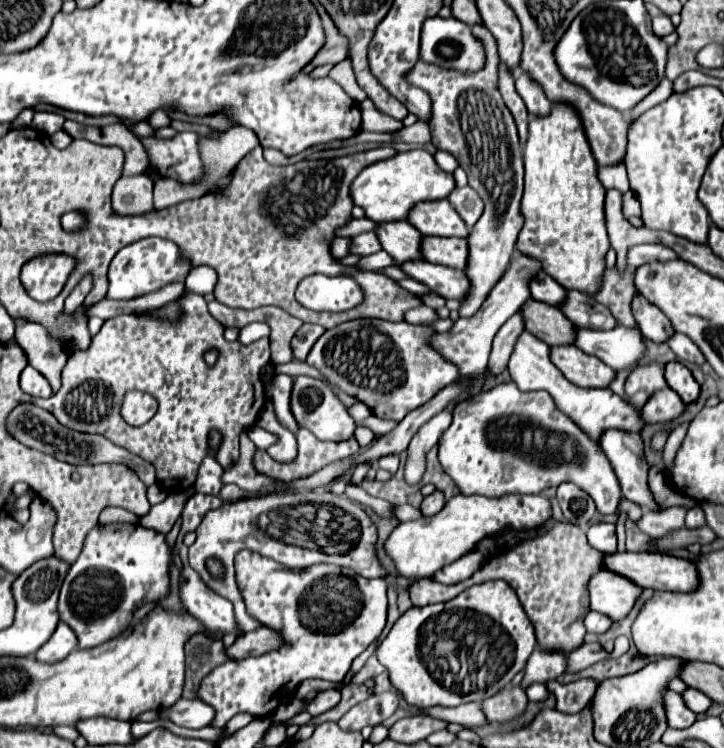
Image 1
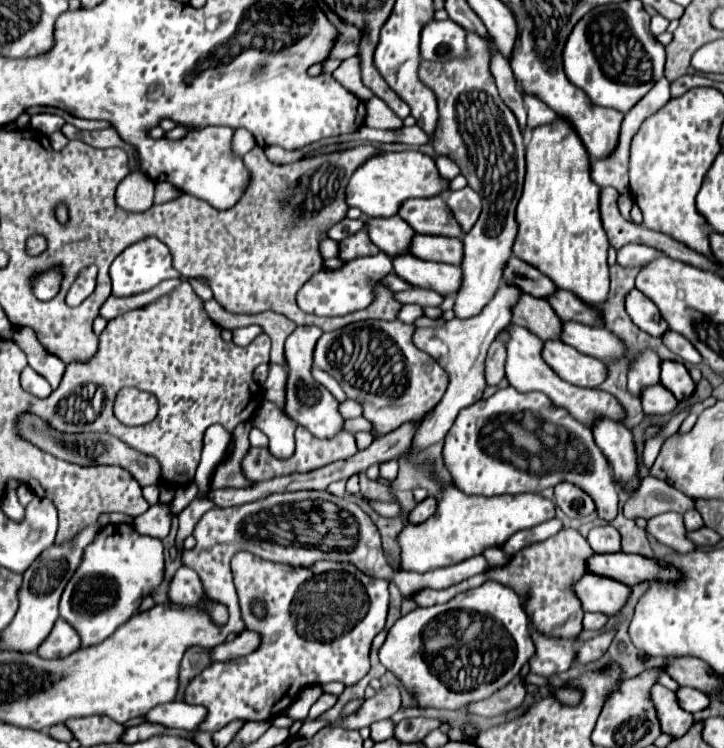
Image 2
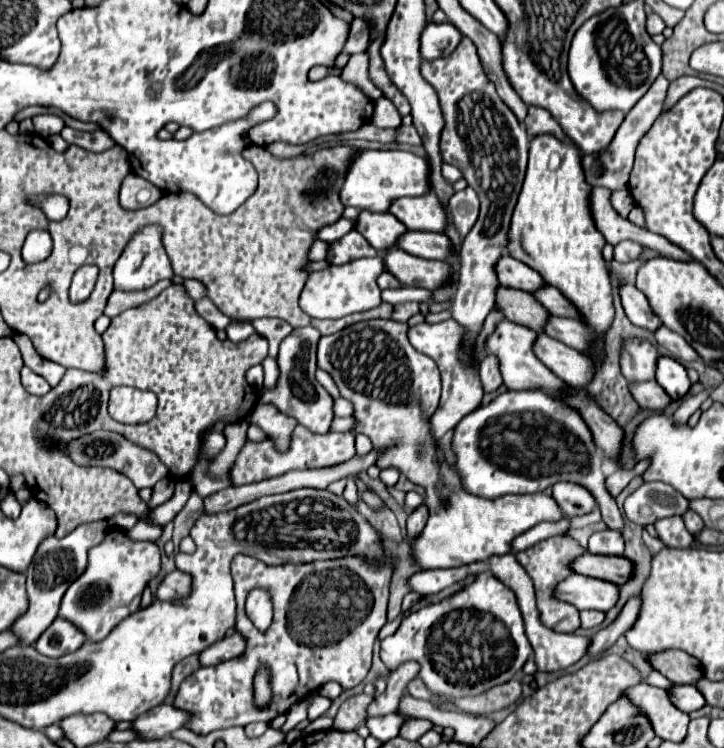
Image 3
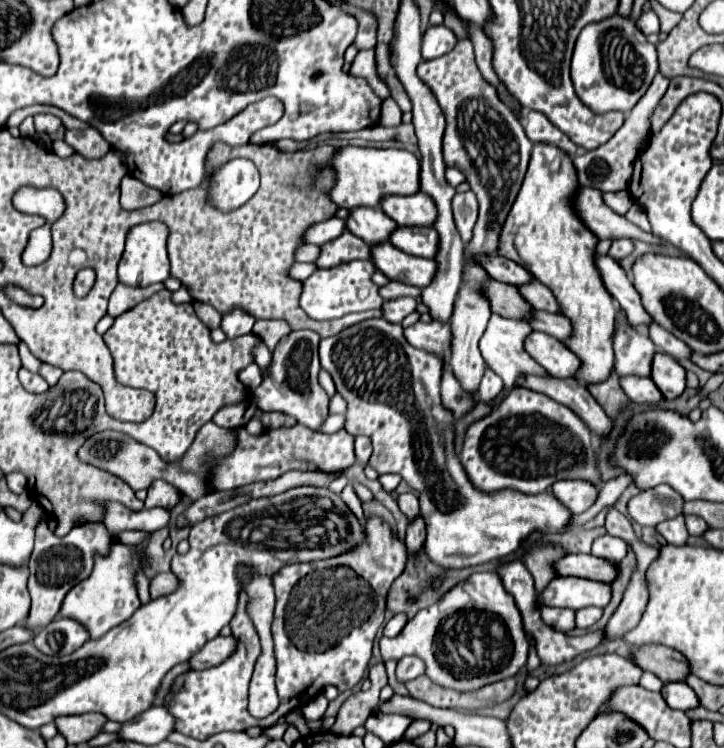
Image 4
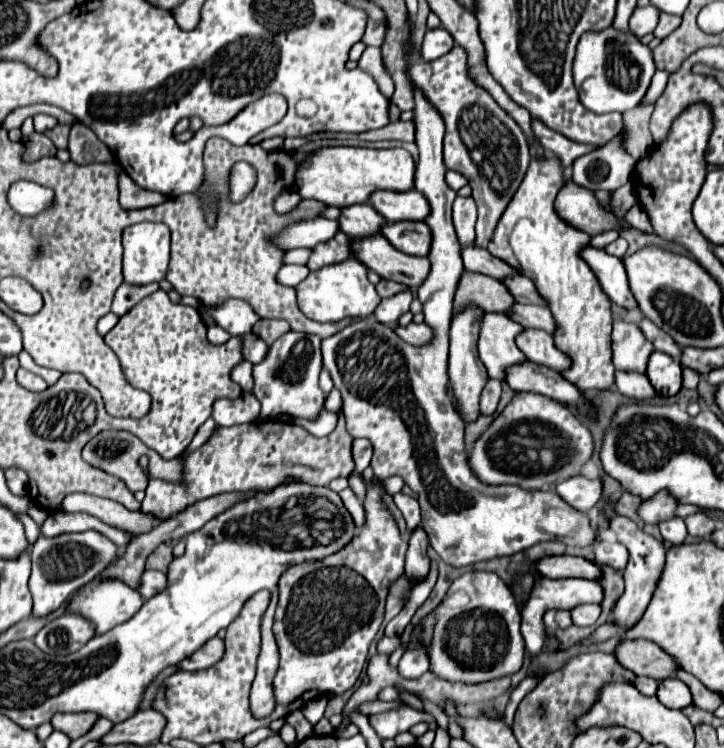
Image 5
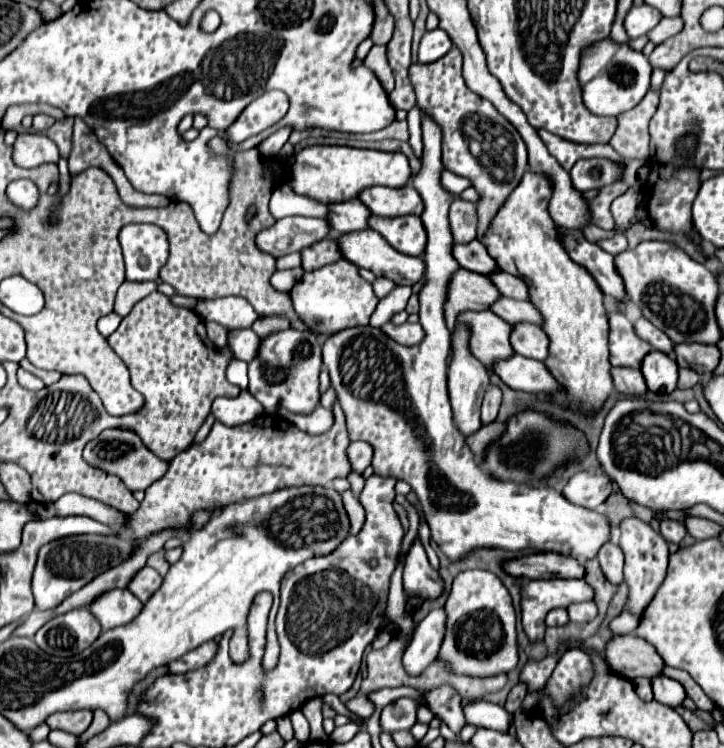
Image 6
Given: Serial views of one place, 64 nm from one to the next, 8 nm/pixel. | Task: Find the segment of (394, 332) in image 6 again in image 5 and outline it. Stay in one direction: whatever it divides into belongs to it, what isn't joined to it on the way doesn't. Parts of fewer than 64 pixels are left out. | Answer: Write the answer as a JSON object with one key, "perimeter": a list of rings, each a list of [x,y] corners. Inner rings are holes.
{"perimeter":[[[410,322],[406,328],[398,326],[396,332],[398,332],[398,336],[400,336],[404,342],[408,342],[408,344],[412,344],[412,346],[424,346],[424,344],[432,342],[432,338],[434,338],[432,328],[428,328],[428,324],[424,324],[424,322],[422,322],[422,324]]]}

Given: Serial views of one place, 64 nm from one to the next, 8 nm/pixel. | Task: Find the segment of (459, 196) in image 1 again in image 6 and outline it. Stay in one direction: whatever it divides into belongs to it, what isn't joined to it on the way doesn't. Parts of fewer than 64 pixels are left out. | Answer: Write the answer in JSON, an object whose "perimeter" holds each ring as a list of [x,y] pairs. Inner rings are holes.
{"perimeter":[[[456,198],[450,206],[450,228],[458,244],[468,244],[476,238],[476,204]]]}

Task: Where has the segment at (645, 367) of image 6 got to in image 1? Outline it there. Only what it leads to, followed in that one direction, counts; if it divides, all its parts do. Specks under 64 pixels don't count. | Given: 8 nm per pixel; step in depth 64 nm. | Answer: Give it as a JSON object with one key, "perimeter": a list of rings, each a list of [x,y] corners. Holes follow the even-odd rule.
{"perimeter":[[[668,362],[666,364],[666,382],[668,386],[678,392],[678,396],[684,400],[684,404],[692,404],[700,396],[700,384],[694,380],[692,372],[680,364],[680,362]]]}

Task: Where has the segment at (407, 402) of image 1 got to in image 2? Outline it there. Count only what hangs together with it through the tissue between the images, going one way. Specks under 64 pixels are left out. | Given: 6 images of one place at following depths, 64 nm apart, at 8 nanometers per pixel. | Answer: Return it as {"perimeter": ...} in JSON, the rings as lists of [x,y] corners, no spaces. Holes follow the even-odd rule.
{"perimeter":[[[364,320],[322,334],[316,344],[314,366],[336,378],[346,396],[362,404],[364,418],[374,424],[374,434],[386,434],[408,420],[420,420],[440,402],[448,386],[448,374],[432,356],[412,344],[412,332],[414,326],[410,324]]]}

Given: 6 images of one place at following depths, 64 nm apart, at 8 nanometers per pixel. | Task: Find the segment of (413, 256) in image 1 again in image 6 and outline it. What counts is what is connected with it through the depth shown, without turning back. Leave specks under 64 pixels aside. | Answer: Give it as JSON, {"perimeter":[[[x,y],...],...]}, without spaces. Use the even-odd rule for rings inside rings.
{"perimeter":[[[348,200],[330,206],[328,222],[336,234],[350,234],[350,232],[368,230],[370,216],[372,214],[368,212],[368,208],[364,208],[360,200]]]}

